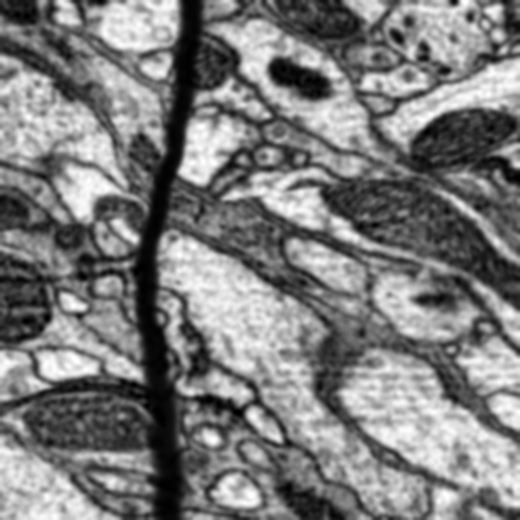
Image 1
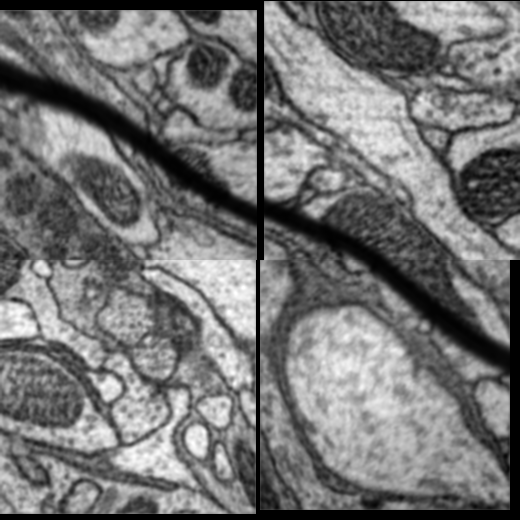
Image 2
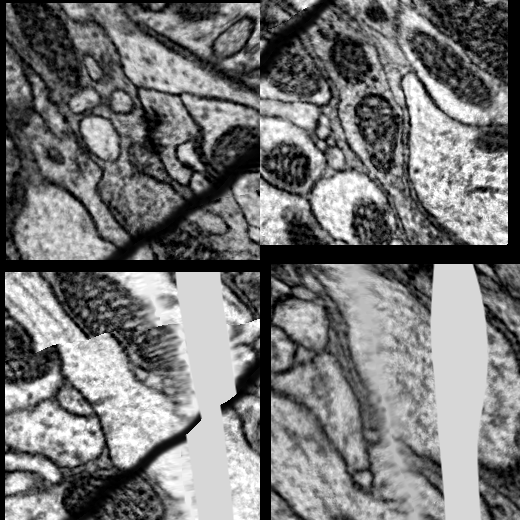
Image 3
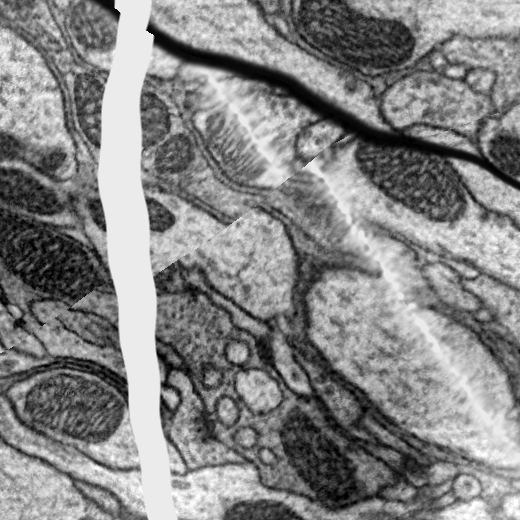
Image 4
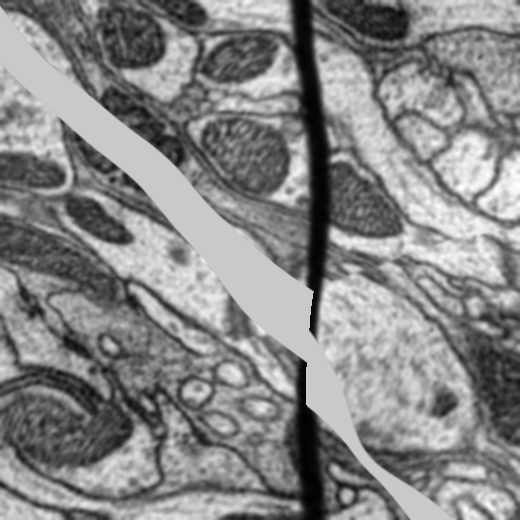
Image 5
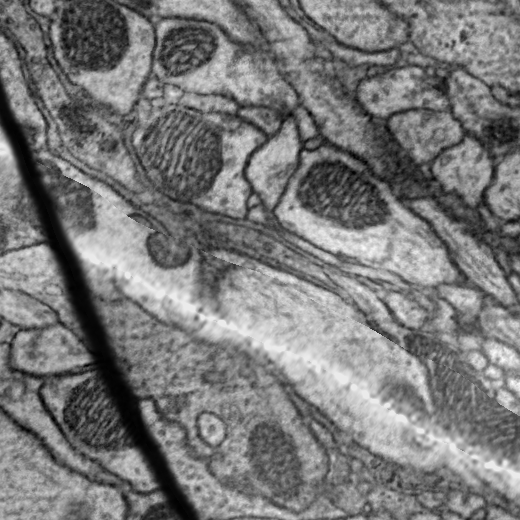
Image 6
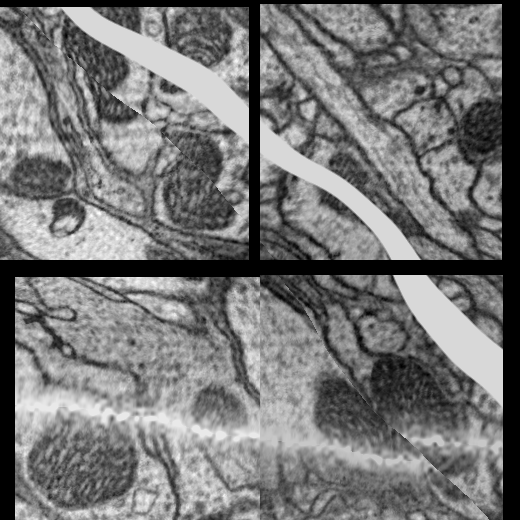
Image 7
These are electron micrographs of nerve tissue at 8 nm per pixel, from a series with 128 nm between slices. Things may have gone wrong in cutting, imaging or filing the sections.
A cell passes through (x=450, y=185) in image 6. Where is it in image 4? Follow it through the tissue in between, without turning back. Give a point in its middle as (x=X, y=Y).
(x=515, y=145)

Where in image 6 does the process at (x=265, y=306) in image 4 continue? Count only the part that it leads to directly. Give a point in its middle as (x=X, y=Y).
(x=105, y=239)

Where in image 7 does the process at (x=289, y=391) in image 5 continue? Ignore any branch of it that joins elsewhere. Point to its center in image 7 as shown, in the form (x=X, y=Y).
(x=175, y=311)

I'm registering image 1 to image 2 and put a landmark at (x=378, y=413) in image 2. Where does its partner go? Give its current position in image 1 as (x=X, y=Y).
(x=414, y=407)

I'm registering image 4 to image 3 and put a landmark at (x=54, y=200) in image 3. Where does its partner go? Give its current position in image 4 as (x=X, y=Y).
(x=285, y=318)

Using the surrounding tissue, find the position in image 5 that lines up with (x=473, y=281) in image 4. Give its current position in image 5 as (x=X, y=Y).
(x=451, y=290)

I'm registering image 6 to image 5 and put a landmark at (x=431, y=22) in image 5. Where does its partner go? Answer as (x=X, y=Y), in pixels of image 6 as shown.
(x=424, y=13)

